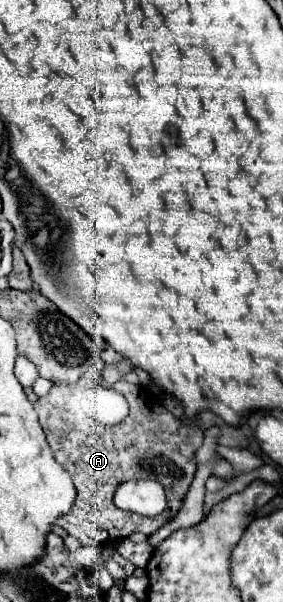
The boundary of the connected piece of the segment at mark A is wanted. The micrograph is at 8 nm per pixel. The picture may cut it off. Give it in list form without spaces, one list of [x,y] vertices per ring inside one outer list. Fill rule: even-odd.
[[[128,381],[116,383],[116,391],[130,403],[128,417],[116,425],[94,425],[86,415],[74,417],[70,389],[74,389],[74,385],[54,385],[48,395],[34,403],[56,461],[70,473],[76,485],[76,501],[70,513],[62,515],[56,525],[64,527],[68,535],[74,535],[82,545],[92,547],[114,543],[132,531],[144,535],[154,533],[170,521],[182,505],[196,473],[196,451],[202,445],[202,429],[176,419],[148,391]],[[128,479],[156,479],[162,483],[168,499],[162,517],[140,517],[114,505],[114,489]]]

